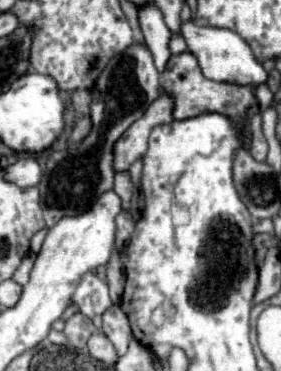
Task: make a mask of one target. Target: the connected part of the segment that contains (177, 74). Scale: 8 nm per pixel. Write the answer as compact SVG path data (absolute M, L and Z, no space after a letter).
M183 52L179 56L171 56L165 72L163 72L163 90L167 94L173 94L175 98L175 110L173 116L177 120L185 120L185 118L193 118L205 112L217 112L223 116L229 116L241 134L243 146L251 148L251 118L255 114L259 114L259 102L257 96L253 94L251 88L247 86L237 86L237 84L223 84L223 82L213 82L209 78L203 76L197 58L191 52Z

